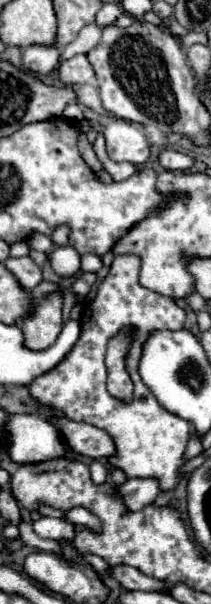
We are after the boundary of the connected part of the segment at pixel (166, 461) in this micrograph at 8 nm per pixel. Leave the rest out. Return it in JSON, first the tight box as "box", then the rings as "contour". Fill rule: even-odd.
{"box":[30,255,190,491],"contour":[[[116,255],[114,263],[108,271],[108,275],[102,279],[102,283],[98,285],[98,295],[96,299],[90,303],[88,313],[84,313],[82,317],[82,335],[76,341],[76,345],[72,347],[72,351],[50,371],[42,373],[40,377],[36,377],[30,383],[30,393],[32,397],[36,397],[40,403],[48,405],[50,409],[62,411],[68,419],[74,421],[84,421],[90,423],[102,431],[106,431],[114,445],[116,445],[116,453],[108,457],[108,463],[120,471],[124,471],[126,477],[138,477],[138,479],[156,479],[160,485],[160,491],[172,491],[178,483],[180,483],[180,469],[186,463],[184,459],[184,451],[190,439],[190,423],[178,415],[172,415],[170,411],[166,411],[156,397],[150,393],[150,389],[146,385],[142,385],[140,375],[138,375],[138,359],[140,359],[140,349],[144,339],[148,337],[148,331],[152,329],[164,329],[164,327],[172,327],[172,329],[180,329],[184,325],[186,313],[182,307],[178,307],[174,303],[174,299],[164,297],[160,293],[154,293],[146,287],[142,287],[138,283],[138,271],[140,271],[140,259],[134,255]],[[132,327],[132,341],[130,341],[130,349],[126,355],[126,371],[130,373],[130,379],[134,383],[134,401],[132,403],[122,403],[118,399],[114,399],[108,391],[106,391],[106,377],[108,377],[108,369],[104,363],[106,357],[106,347],[108,341],[112,337],[116,337],[122,329]]]}

